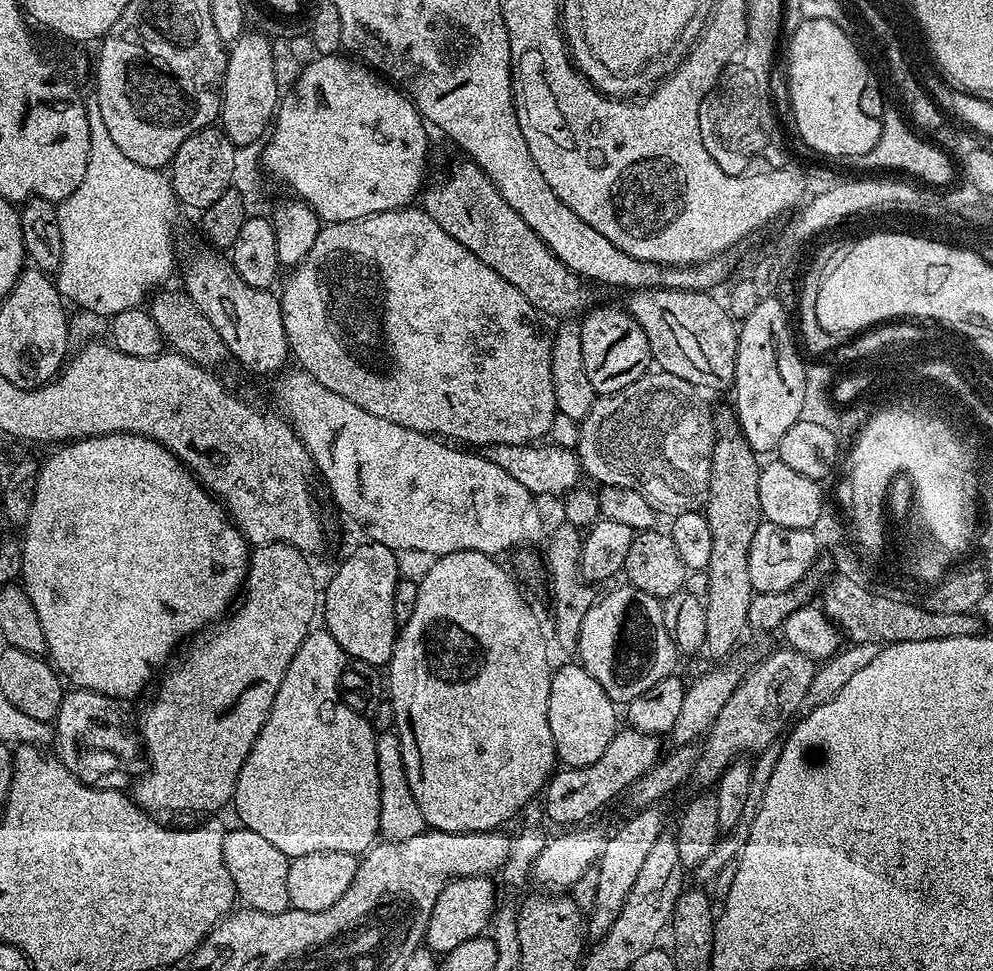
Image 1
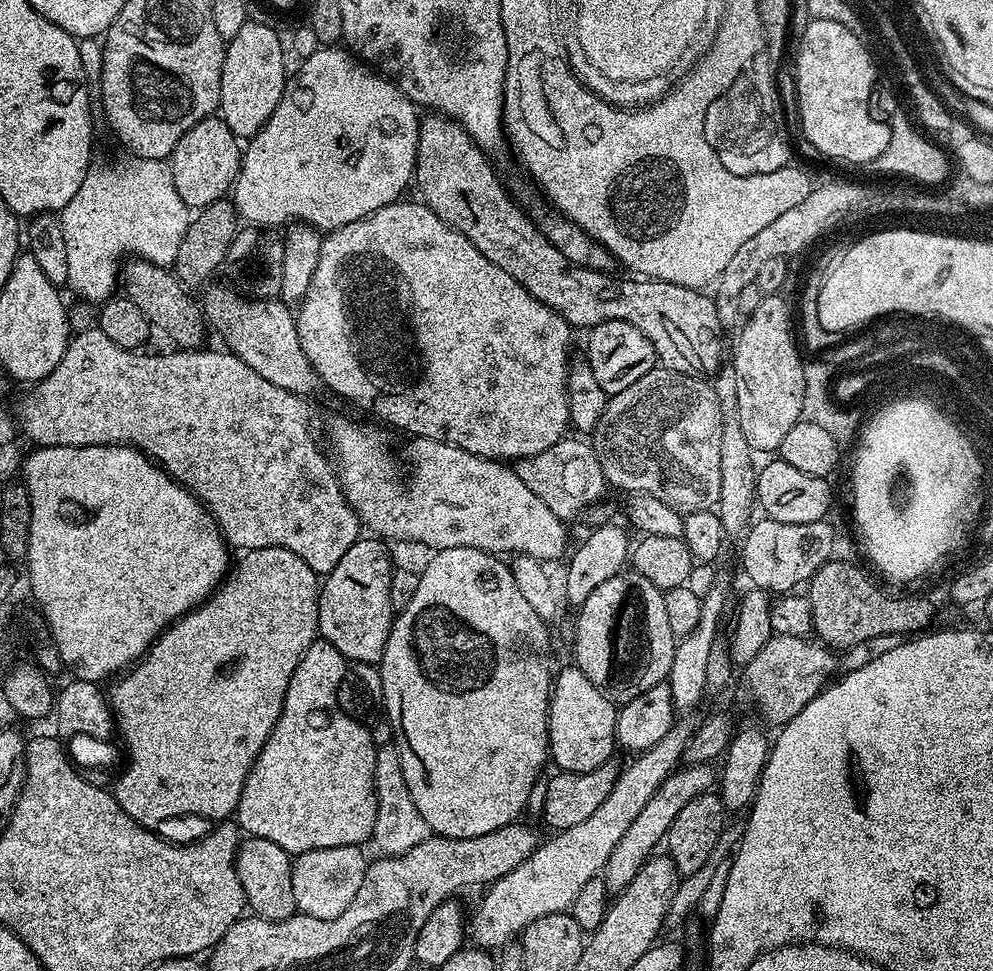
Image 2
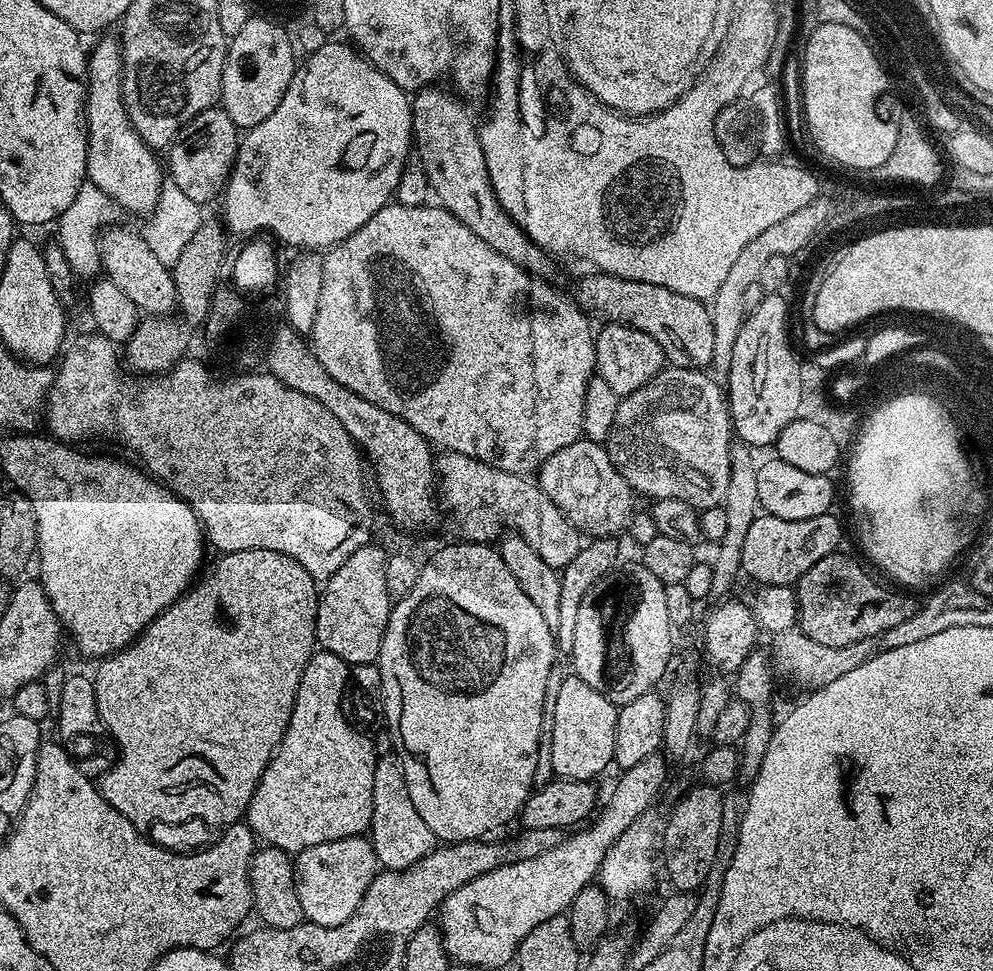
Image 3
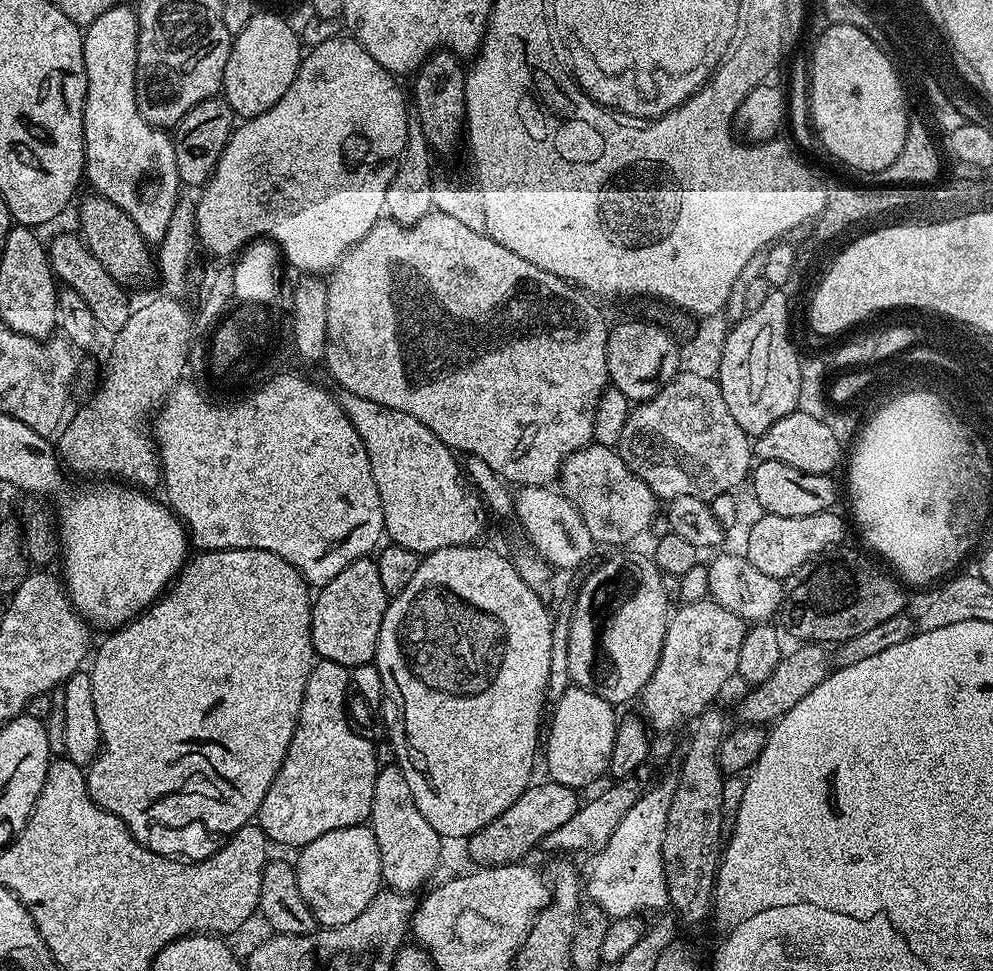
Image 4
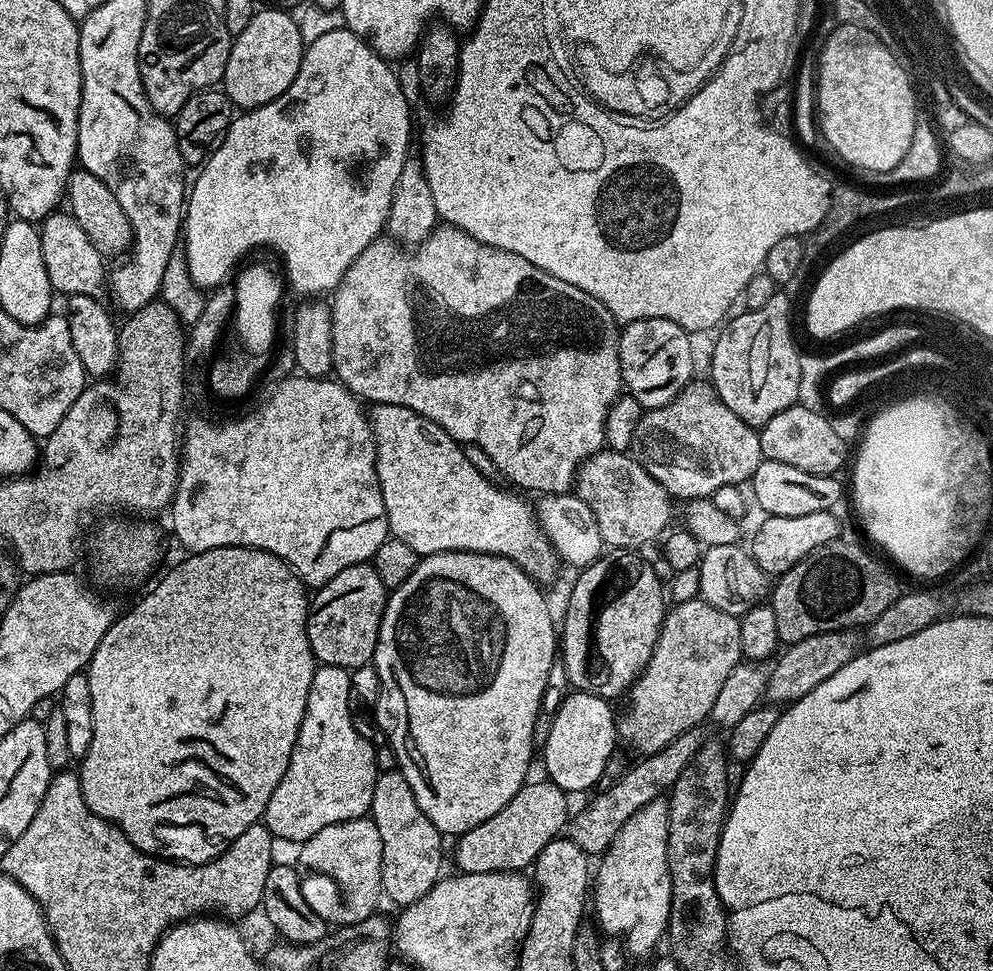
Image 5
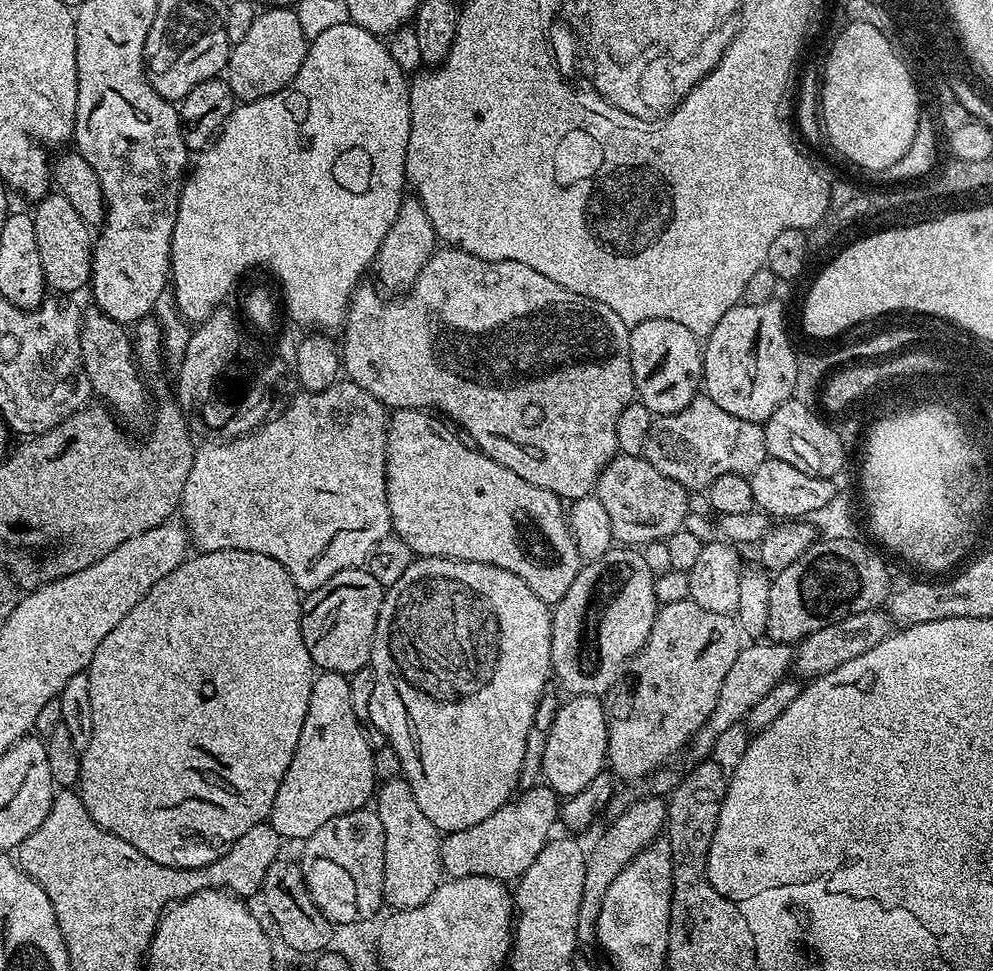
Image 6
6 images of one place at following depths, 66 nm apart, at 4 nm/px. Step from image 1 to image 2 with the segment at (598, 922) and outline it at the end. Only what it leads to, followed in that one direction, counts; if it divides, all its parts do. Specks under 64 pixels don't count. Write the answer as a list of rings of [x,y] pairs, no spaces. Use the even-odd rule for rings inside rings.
[[[715,763],[690,764],[677,767],[676,771],[669,774],[662,786],[655,791],[654,797],[646,804],[645,809],[634,818],[630,827],[623,834],[622,839],[615,846],[614,851],[607,859],[607,866],[604,868],[602,878],[609,891],[620,892],[630,882],[638,870],[644,865],[645,861],[653,855],[654,849],[660,842],[667,837],[668,830],[674,818],[695,796],[701,792],[711,792],[718,784],[718,768]]]

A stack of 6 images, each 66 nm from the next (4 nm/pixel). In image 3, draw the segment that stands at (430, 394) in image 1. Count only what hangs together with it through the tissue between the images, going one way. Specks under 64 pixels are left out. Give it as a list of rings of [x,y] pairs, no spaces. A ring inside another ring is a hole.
[[[389,202],[341,244],[327,249],[324,256],[322,296],[318,298],[318,314],[314,314],[314,326],[310,333],[312,352],[318,362],[322,362],[326,374],[334,378],[334,382],[342,382],[346,390],[354,390],[354,394],[366,398],[366,402],[374,402],[374,406],[390,410],[390,414],[396,414],[398,418],[402,418],[402,422],[414,426],[414,430],[418,430],[418,434],[422,434],[422,438],[426,438],[437,449],[466,454],[466,458],[481,460],[492,468],[527,477],[535,473],[542,462],[550,458],[550,454],[558,454],[558,450],[581,439],[586,386],[596,372],[593,321],[587,312],[577,306],[571,295],[563,296],[558,289],[544,283],[548,282],[533,276],[524,268],[519,268],[517,264],[510,262],[510,258],[502,258],[498,250],[486,246],[486,242],[482,242],[482,238],[478,238],[474,230],[470,230],[470,226],[458,222],[458,218],[454,218],[454,214],[450,214],[445,208],[428,204],[406,206]]]

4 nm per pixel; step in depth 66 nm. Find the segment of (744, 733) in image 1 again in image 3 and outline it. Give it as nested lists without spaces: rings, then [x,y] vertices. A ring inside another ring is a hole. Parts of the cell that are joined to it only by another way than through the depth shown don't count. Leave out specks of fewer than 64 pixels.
[[[799,630],[775,633],[771,640],[771,665],[775,675],[780,680],[782,678],[786,683],[793,684],[796,688],[804,688],[803,690],[830,686],[830,682],[842,678],[842,674],[850,674],[850,670],[862,666],[862,662],[871,658],[878,648],[875,639],[850,642],[850,646],[822,646],[818,642],[806,638],[806,634]]]

